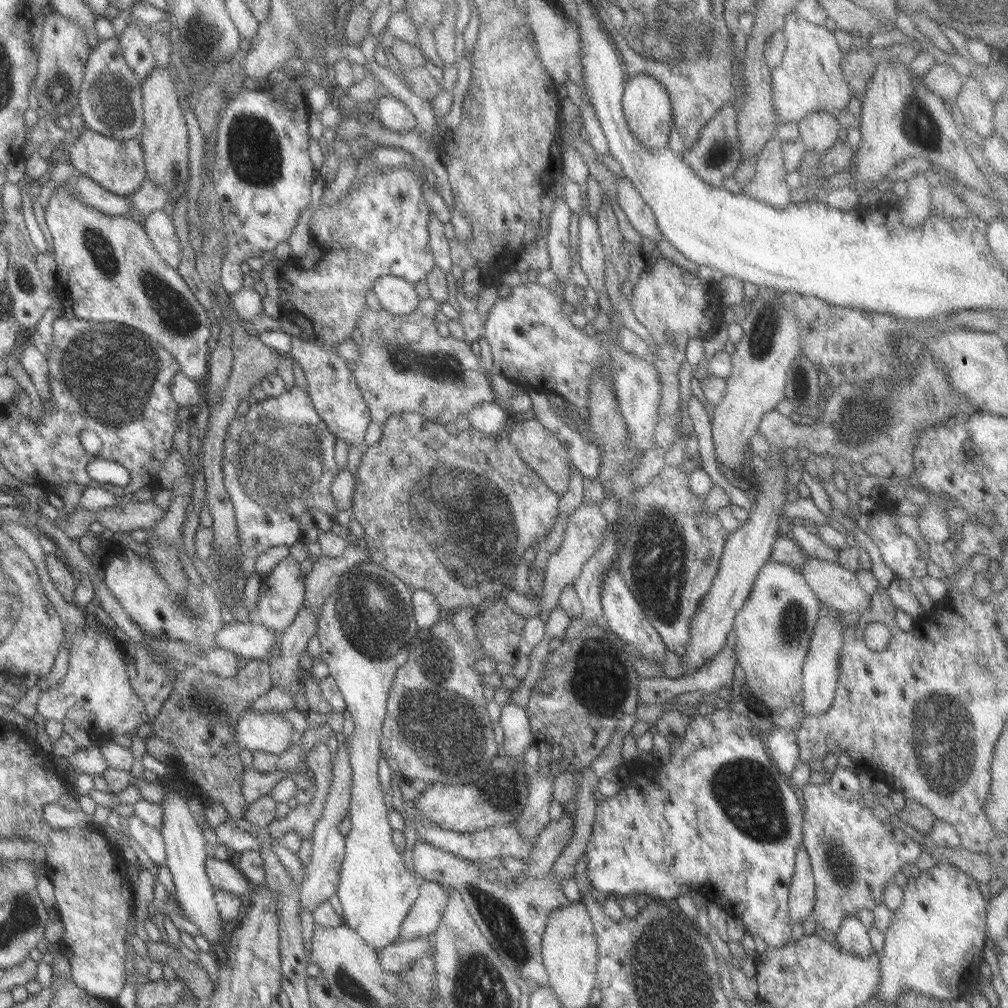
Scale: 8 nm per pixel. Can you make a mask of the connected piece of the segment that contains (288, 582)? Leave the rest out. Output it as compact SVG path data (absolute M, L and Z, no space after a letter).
M290 555L282 562L279 562L267 577L263 577L259 588L258 602L254 611L255 620L264 625L268 630L272 631L276 636L280 636L292 625L296 614L301 610L305 599L305 574L300 571L300 564Z

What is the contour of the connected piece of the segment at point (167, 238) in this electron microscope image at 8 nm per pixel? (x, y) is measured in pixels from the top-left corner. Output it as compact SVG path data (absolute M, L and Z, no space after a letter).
M165 209L156 210L145 218L142 225L162 260L165 260L170 268L177 269L182 260L180 235L179 231L174 228L170 214Z

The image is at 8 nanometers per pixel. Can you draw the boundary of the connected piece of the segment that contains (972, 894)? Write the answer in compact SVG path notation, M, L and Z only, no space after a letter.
M936 864L935 867L929 868L927 871L920 872L920 876L916 878L908 878L908 884L903 889L903 903L902 906L896 912L893 912L893 919L891 920L888 930L884 932L885 942L884 948L880 955L880 980L878 990L873 994L874 998L878 998L881 1004L885 1006L897 1005L897 999L903 992L915 991L917 994L924 995L934 1000L944 1002L947 1007L951 1007L952 1004L960 998L966 996L973 989L973 986L979 982L980 978L980 964L984 962L984 947L987 931L987 901L984 900L984 896L980 892L980 884L976 880L972 880L970 876L966 876L964 872L960 872L958 868L948 864Z

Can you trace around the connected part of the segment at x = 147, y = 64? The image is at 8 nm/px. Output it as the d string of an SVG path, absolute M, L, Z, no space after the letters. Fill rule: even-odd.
M129 24L117 39L128 68L143 81L156 67L149 39L134 24Z

